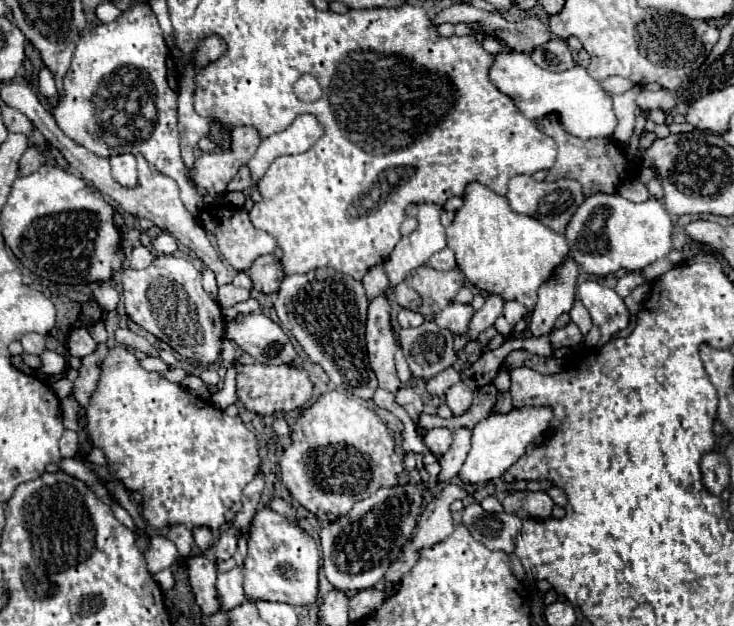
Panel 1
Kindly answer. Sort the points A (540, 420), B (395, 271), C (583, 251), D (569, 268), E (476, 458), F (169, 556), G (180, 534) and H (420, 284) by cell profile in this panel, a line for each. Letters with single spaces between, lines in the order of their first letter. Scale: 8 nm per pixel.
A E
B
C
D
F
G
H

